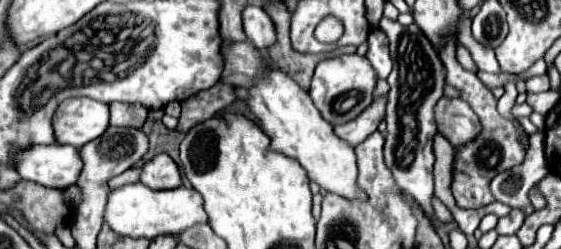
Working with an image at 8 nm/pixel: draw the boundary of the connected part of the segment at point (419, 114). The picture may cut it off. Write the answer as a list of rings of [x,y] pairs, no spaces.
[[[382,18],[378,28],[390,40],[390,56],[394,62],[394,70],[388,76],[390,94],[386,104],[386,144],[384,156],[386,164],[394,174],[398,188],[408,192],[416,204],[426,212],[428,218],[434,216],[432,198],[434,198],[434,152],[432,152],[432,136],[436,134],[434,124],[434,104],[442,98],[444,88],[444,64],[438,58],[434,44],[420,32],[416,24],[402,26],[396,20]]]

